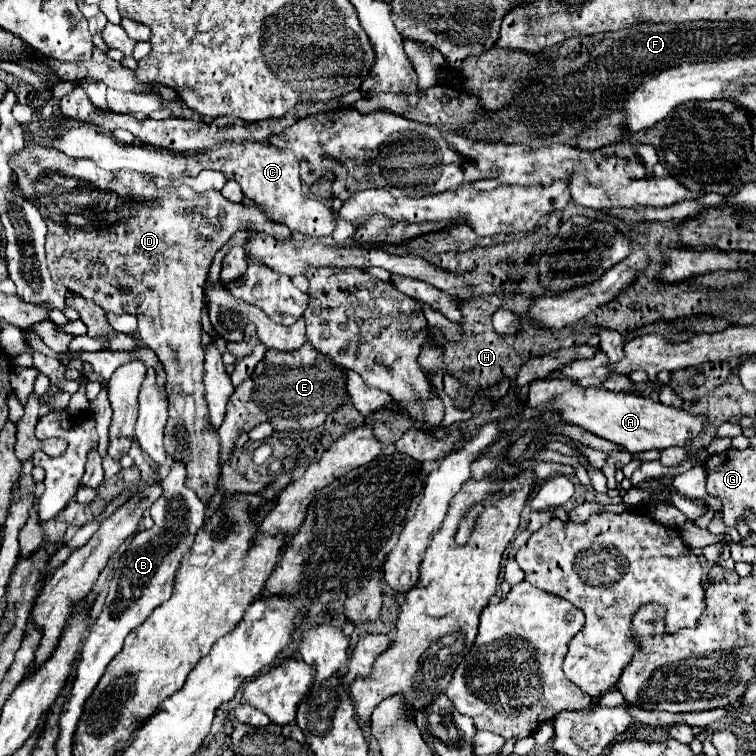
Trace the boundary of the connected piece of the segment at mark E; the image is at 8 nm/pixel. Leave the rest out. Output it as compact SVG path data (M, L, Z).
M309 342L293 352L267 350L265 358L257 364L253 376L235 388L227 404L227 416L219 426L221 460L231 456L233 444L243 430L251 430L261 422L269 422L275 430L311 430L323 424L323 420L347 402L343 392L343 376L335 372L337 364L325 360Z

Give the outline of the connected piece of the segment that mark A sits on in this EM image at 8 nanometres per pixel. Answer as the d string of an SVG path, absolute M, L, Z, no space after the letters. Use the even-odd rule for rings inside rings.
M545 378L531 382L527 404L533 408L549 406L553 410L559 410L561 416L599 438L605 438L613 444L619 444L621 448L629 452L645 452L645 450L665 450L671 446L683 446L689 440L693 440L697 434L703 432L707 426L707 416L703 414L691 414L685 408L667 406L653 398L643 398L637 394L615 394L605 388L579 388L577 384L571 384L571 380L563 378Z

